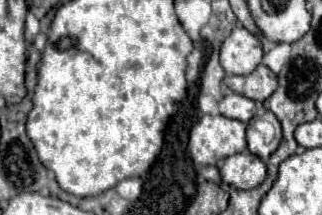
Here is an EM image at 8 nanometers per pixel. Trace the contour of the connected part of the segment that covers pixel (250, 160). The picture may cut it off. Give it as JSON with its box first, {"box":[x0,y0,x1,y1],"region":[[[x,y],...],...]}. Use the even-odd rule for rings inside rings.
{"box":[219,152,267,188],"region":[[[241,152],[233,154],[223,160],[223,168],[219,168],[223,182],[235,186],[235,188],[255,188],[259,186],[265,176],[267,176],[267,166],[265,162],[251,154],[251,152]]]}

